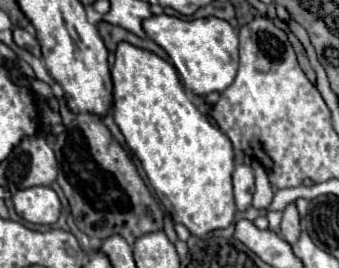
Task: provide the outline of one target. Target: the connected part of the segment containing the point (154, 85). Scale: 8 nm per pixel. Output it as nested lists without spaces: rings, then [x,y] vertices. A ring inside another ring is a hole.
[[[121,41],[115,51],[111,77],[113,77],[113,97],[115,97],[113,119],[119,125],[121,133],[125,135],[125,141],[131,147],[133,155],[139,159],[141,167],[145,169],[157,199],[171,213],[173,221],[185,225],[197,237],[211,233],[215,229],[229,227],[237,211],[233,201],[233,185],[231,185],[231,175],[235,169],[235,153],[229,137],[221,133],[215,125],[211,125],[209,119],[191,103],[179,81],[177,69],[159,55]]]

